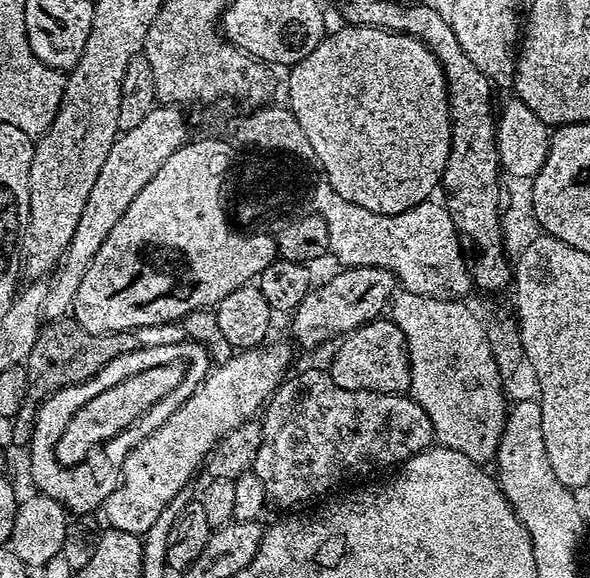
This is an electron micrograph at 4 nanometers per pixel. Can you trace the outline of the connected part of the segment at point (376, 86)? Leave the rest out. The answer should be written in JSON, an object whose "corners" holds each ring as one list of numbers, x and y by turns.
{"corners":[[344,25,341,31,325,34,314,53,310,57,302,57,287,72,288,75,288,100,287,106,291,108,294,117,298,119,302,130,310,141,311,148,316,154,315,162,324,170,323,178,333,187,334,192,352,201,354,205,360,205,370,209,373,213,396,214,420,202,431,200,436,195,436,187,441,186,444,170,450,157,450,133,452,132,452,118,448,108,448,86,444,76,444,67,434,57,431,49,420,39,412,35,400,35,397,31,383,31,377,27,357,27]]}

